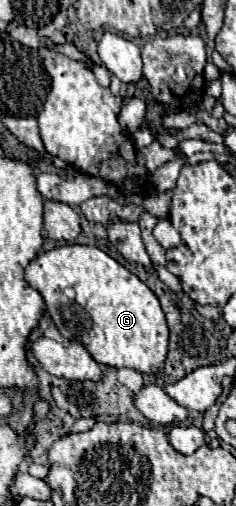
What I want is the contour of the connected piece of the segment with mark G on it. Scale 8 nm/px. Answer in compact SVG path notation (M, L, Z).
M64 245L44 251L26 267L26 281L44 297L46 311L62 337L80 341L96 363L114 369L130 367L140 373L164 369L168 325L158 297L98 247Z

